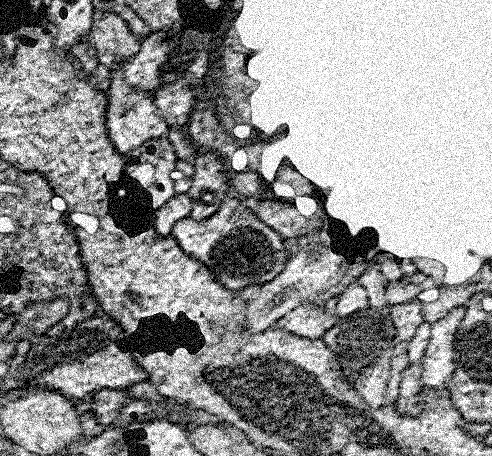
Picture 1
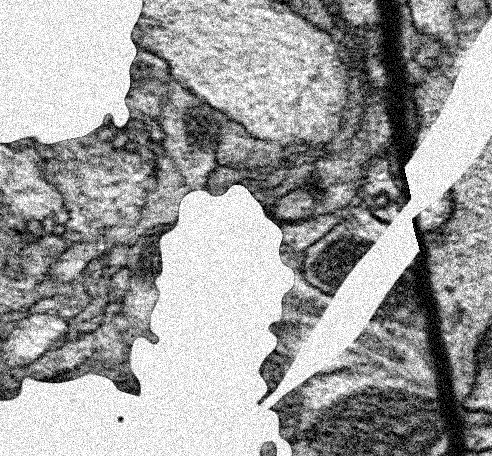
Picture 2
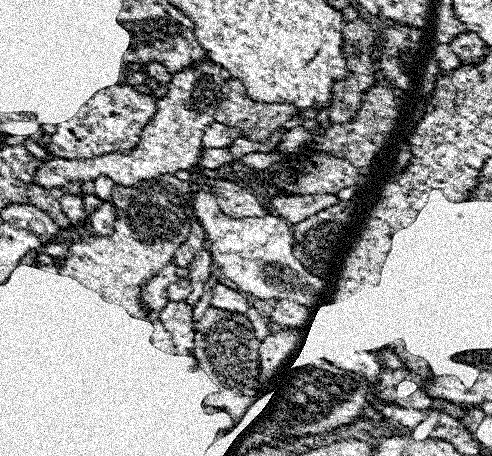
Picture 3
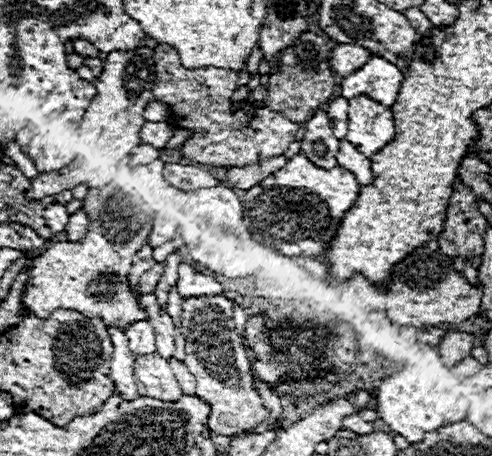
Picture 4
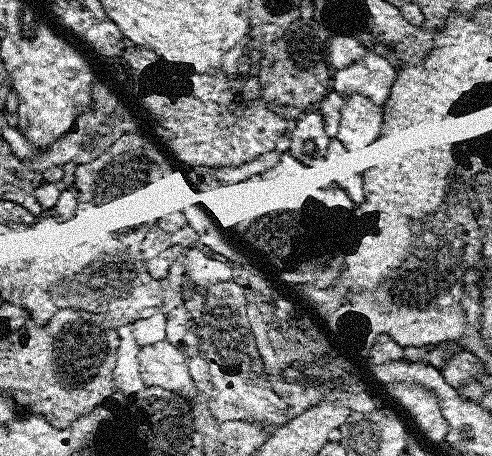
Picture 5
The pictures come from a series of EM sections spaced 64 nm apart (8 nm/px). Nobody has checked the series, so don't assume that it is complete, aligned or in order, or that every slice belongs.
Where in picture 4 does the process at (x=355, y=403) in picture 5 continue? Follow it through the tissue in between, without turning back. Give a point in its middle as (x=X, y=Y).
(x=355, y=422)

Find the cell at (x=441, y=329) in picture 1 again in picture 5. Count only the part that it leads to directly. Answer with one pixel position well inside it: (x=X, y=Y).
(x=127, y=379)

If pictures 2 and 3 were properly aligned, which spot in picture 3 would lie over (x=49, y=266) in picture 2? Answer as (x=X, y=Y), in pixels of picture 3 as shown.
(x=24, y=172)

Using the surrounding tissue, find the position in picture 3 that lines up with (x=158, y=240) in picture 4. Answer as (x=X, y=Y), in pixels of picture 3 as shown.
(x=189, y=255)

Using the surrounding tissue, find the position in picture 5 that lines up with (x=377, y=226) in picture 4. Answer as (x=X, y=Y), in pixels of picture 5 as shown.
(x=375, y=244)

